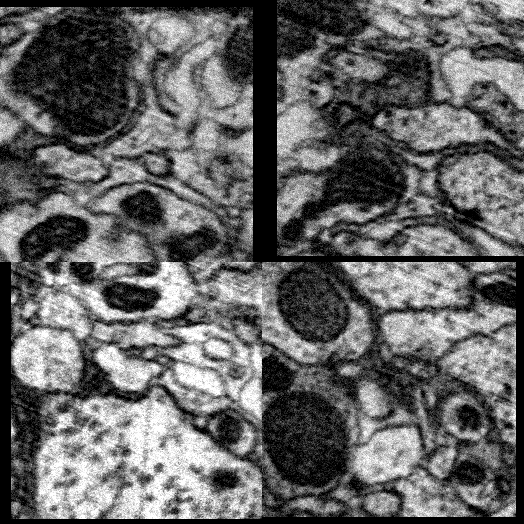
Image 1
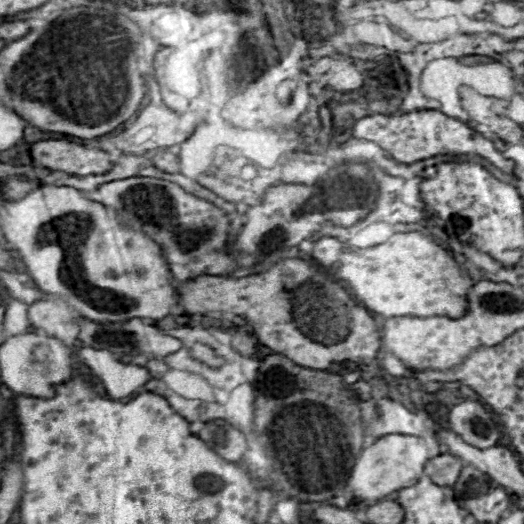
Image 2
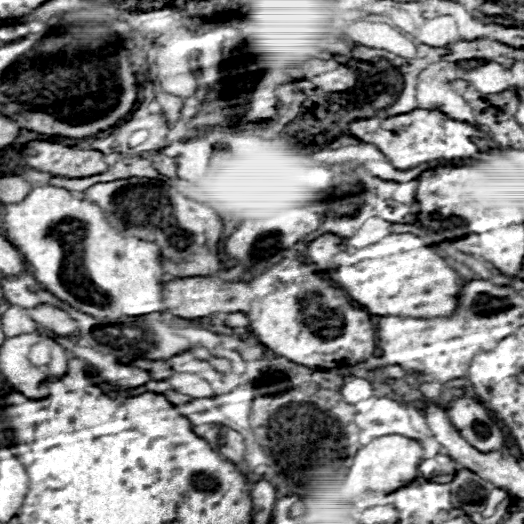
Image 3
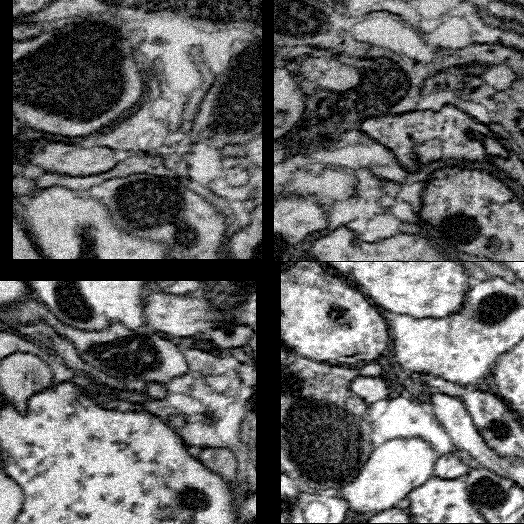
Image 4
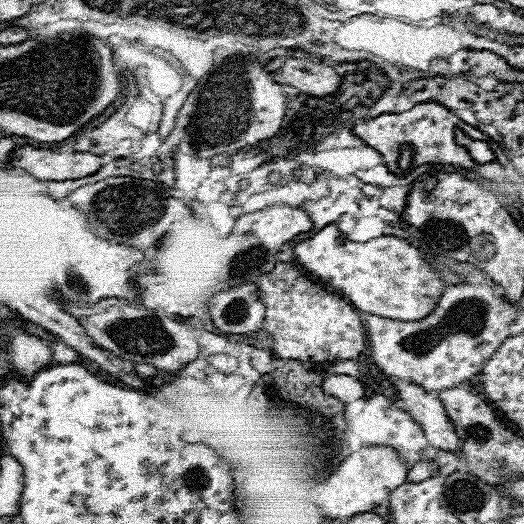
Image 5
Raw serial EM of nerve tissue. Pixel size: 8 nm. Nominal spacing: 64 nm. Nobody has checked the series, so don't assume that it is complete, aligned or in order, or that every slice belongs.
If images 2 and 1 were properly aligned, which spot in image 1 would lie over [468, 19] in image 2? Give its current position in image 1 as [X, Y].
[483, 12]

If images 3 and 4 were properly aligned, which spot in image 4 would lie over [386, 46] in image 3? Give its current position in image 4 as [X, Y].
[397, 44]

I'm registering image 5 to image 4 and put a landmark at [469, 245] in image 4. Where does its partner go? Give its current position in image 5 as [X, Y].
[458, 247]

